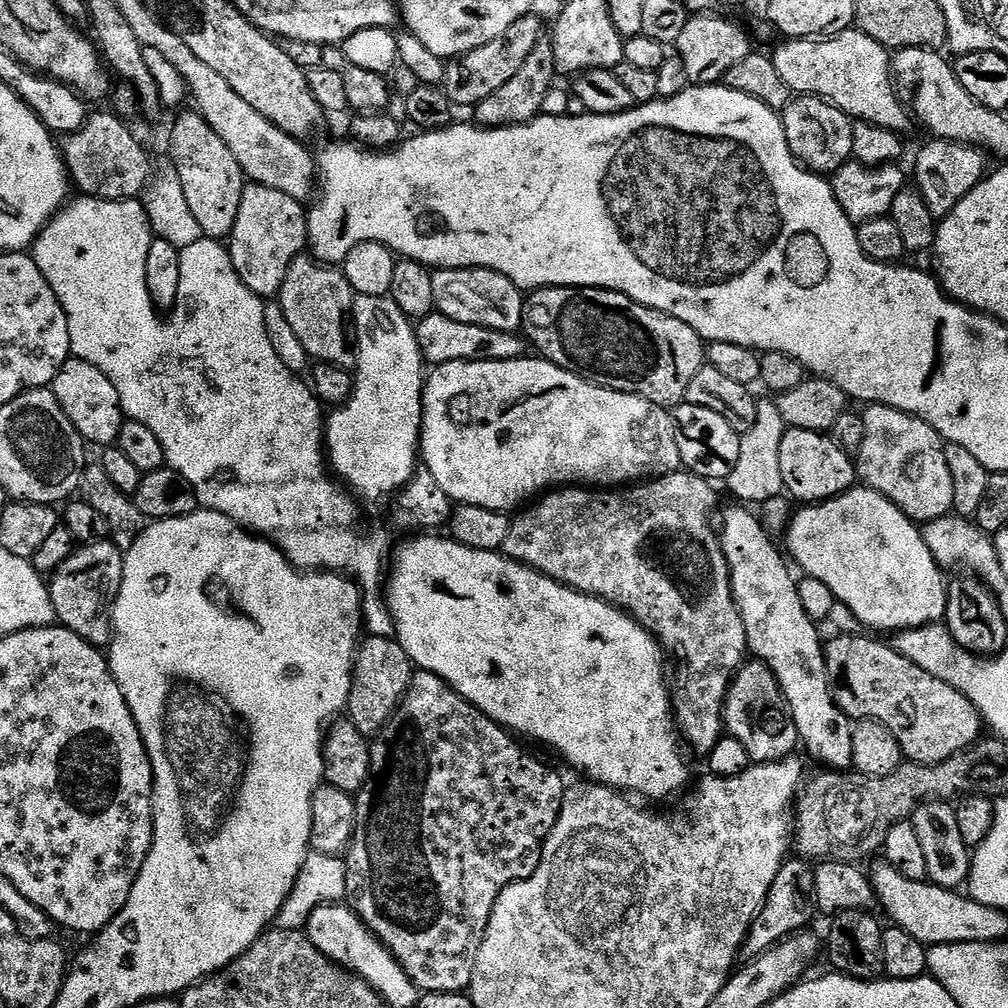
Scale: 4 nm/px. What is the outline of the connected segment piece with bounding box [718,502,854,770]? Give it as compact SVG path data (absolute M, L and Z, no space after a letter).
M732 502L732 505L724 512L724 517L719 517L718 520L718 539L720 541L720 548L724 552L724 557L728 563L728 571L732 574L732 599L736 602L736 608L740 612L740 617L744 623L744 633L748 639L748 650L749 653L755 659L764 661L767 664L768 669L772 671L776 676L776 680L780 684L781 690L784 692L784 700L788 703L788 711L792 713L792 721L794 726L798 730L800 735L800 744L802 748L805 748L810 755L813 756L816 760L821 760L824 763L823 767L828 770L848 770L852 768L852 730L854 727L853 721L847 716L838 705L834 702L832 697L832 685L828 682L828 671L826 670L826 658L824 657L824 650L826 647L825 641L822 639L820 641L820 632L818 629L817 621L811 620L810 617L806 614L806 610L802 610L802 598L800 597L800 590L798 587L797 577L792 577L793 569L789 567L786 563L785 553L782 551L781 545L780 548L775 544L773 537L770 535L769 531L764 528L764 525L761 523L761 517L751 512L753 510L751 507L745 506L740 502Z

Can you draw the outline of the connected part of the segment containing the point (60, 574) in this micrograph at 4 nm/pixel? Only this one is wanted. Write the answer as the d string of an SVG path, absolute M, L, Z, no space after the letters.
M111 539L77 547L72 556L66 558L66 562L62 562L62 566L58 566L50 576L48 592L52 595L57 621L82 637L87 644L107 645L112 638L112 601L120 589L123 569L124 552Z

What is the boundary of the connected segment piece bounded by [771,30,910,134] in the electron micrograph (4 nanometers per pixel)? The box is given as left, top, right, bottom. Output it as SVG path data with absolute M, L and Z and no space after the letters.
M849 30L827 38L785 39L771 53L774 66L793 93L823 96L857 121L907 133L910 112L899 100L889 49L865 32Z

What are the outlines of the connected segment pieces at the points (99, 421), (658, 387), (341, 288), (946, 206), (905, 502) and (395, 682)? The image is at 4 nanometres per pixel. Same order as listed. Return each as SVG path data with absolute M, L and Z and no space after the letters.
M69 358L58 370L50 385L52 393L58 398L66 418L78 430L80 437L89 445L112 446L120 439L120 431L125 422L124 408L120 405L118 390L114 390L114 382L98 370L98 366L90 366L90 362Z
M537 288L524 301L524 322L522 332L525 337L537 348L537 353L542 354L543 359L556 364L560 368L575 369L585 380L590 380L594 384L600 384L604 388L612 388L615 392L628 392L631 396L640 396L643 400L649 400L651 404L656 404L659 408L669 410L677 404L685 403L688 395L690 381L698 370L703 368L706 363L706 344L700 339L700 335L692 329L686 322L674 318L665 312L659 312L653 308L642 306L634 302L625 292L612 292L609 288Z
M301 254L296 257L296 261L286 270L286 278L280 284L278 293L278 303L282 308L282 313L286 316L286 321L290 322L290 327L298 336L298 341L308 352L313 361L325 364L345 363L348 352L350 356L350 336L344 333L344 315L351 313L354 308L354 293L350 282L344 277L343 271L339 267L331 264L321 264L319 260L308 254Z
M929 139L929 144L916 156L916 181L914 187L921 192L930 214L937 222L944 219L978 186L986 175L984 169L985 153L970 144L957 144L954 140Z
M884 404L865 407L862 412L865 437L854 456L856 475L867 487L880 492L894 502L914 522L937 520L952 512L954 502L954 478L950 478L950 466L946 466L945 441L924 420L906 414Z
M369 635L359 645L356 654L356 666L352 670L352 693L346 709L347 719L351 720L352 725L366 738L375 737L396 713L396 707L408 692L408 684L413 675L412 659L408 657L399 640Z

